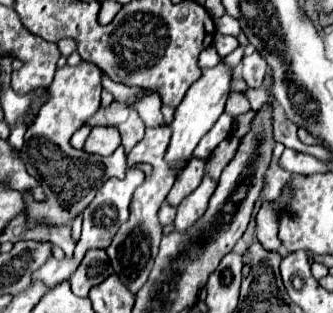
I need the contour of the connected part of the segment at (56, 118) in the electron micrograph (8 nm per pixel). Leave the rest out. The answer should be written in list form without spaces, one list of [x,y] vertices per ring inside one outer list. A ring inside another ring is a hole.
[[[88,62],[57,68],[49,92],[51,98],[39,110],[37,122],[33,122],[33,126],[25,132],[25,144],[19,152],[19,158],[25,160],[27,172],[41,182],[41,188],[47,196],[45,202],[27,202],[29,224],[37,222],[67,224],[69,218],[73,220],[79,212],[85,210],[85,206],[93,200],[93,194],[109,178],[123,178],[127,172],[125,168],[127,156],[121,150],[121,146],[109,158],[97,158],[95,154],[85,154],[83,150],[75,150],[69,146],[71,134],[77,128],[81,128],[81,122],[85,122],[85,118],[91,118],[99,110],[101,70]]]

